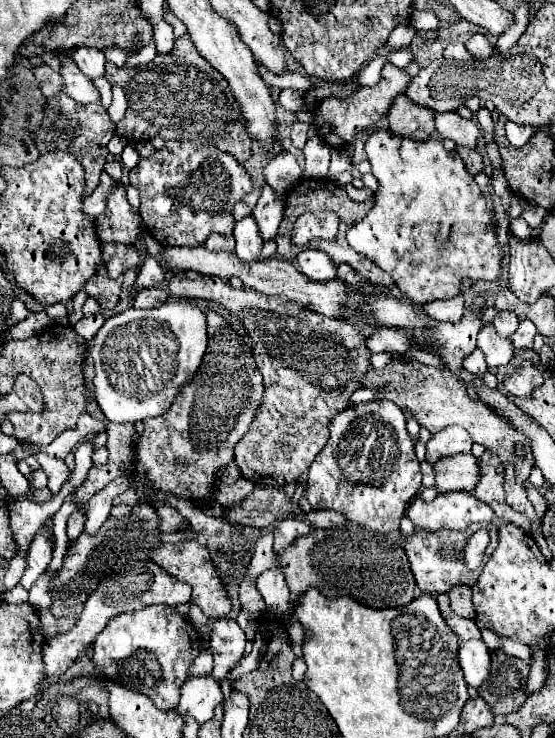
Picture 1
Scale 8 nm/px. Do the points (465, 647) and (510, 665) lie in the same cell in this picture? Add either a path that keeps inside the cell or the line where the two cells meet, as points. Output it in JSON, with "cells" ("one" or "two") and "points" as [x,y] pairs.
{"cells":"two","points":[[478,689],[482,685],[482,682],[484,682],[486,678],[489,678],[492,669],[492,664],[494,664],[492,653]]}

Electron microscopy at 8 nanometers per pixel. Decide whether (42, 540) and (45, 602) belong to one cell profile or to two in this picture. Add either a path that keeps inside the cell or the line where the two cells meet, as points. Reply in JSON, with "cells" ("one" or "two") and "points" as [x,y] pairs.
{"cells":"two","points":[[29,591],[30,588],[34,585],[34,582],[36,582],[36,580],[44,573]]}

